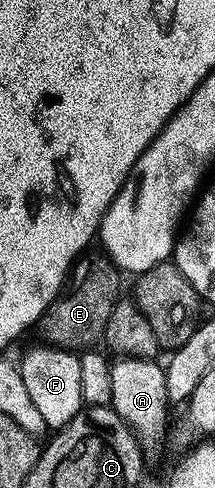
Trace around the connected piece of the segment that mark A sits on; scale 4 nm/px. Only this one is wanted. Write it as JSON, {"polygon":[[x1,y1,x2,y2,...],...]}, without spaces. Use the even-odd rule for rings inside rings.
{"polygon":[[120,357,112,361,110,383,112,384,110,408,132,428,141,450,158,448,168,433,168,412,170,412,164,365,159,360,147,357]]}

